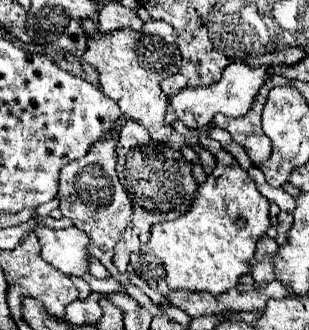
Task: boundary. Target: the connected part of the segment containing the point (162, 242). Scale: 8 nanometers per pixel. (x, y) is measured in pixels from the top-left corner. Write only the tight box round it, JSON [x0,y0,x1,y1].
[130,134,270,296]

